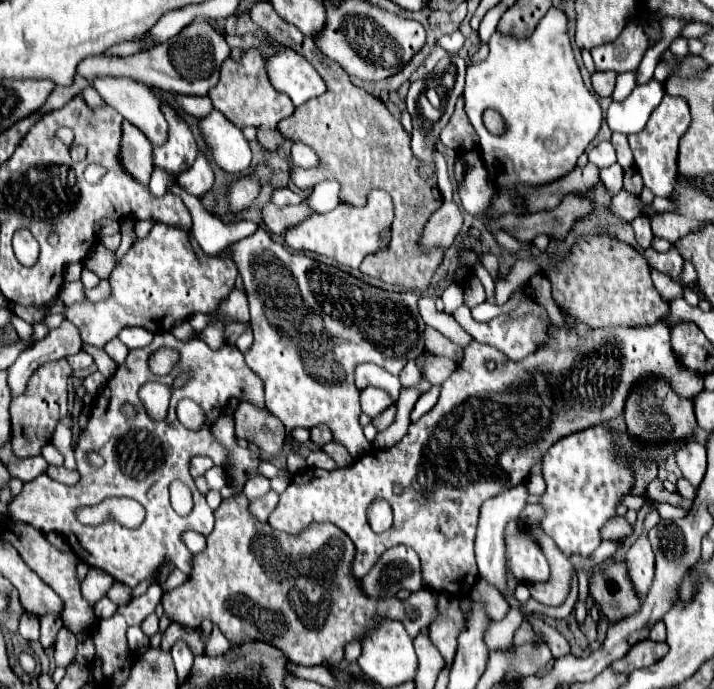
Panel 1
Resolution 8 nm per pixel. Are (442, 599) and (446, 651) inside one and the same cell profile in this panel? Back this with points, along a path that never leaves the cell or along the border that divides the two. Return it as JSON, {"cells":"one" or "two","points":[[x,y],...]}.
{"cells":"one","points":[[450,625]]}

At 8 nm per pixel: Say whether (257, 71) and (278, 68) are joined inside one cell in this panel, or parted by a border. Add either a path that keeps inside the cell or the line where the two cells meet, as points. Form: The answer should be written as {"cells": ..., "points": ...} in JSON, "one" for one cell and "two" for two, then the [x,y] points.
{"cells":"two","points":[[268,54],[266,65],[272,85],[277,90],[290,96],[296,107]]}

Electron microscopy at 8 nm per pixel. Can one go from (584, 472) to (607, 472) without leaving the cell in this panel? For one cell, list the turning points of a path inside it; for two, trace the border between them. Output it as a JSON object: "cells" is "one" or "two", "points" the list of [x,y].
{"cells":"one","points":[[588,462]]}

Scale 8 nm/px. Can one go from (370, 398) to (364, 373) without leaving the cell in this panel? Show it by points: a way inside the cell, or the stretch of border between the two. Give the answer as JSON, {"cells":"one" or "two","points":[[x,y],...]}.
{"cells":"two","points":[[360,391],[363,391],[365,388],[368,387],[378,388],[384,390],[385,392],[388,392],[396,401]]}

